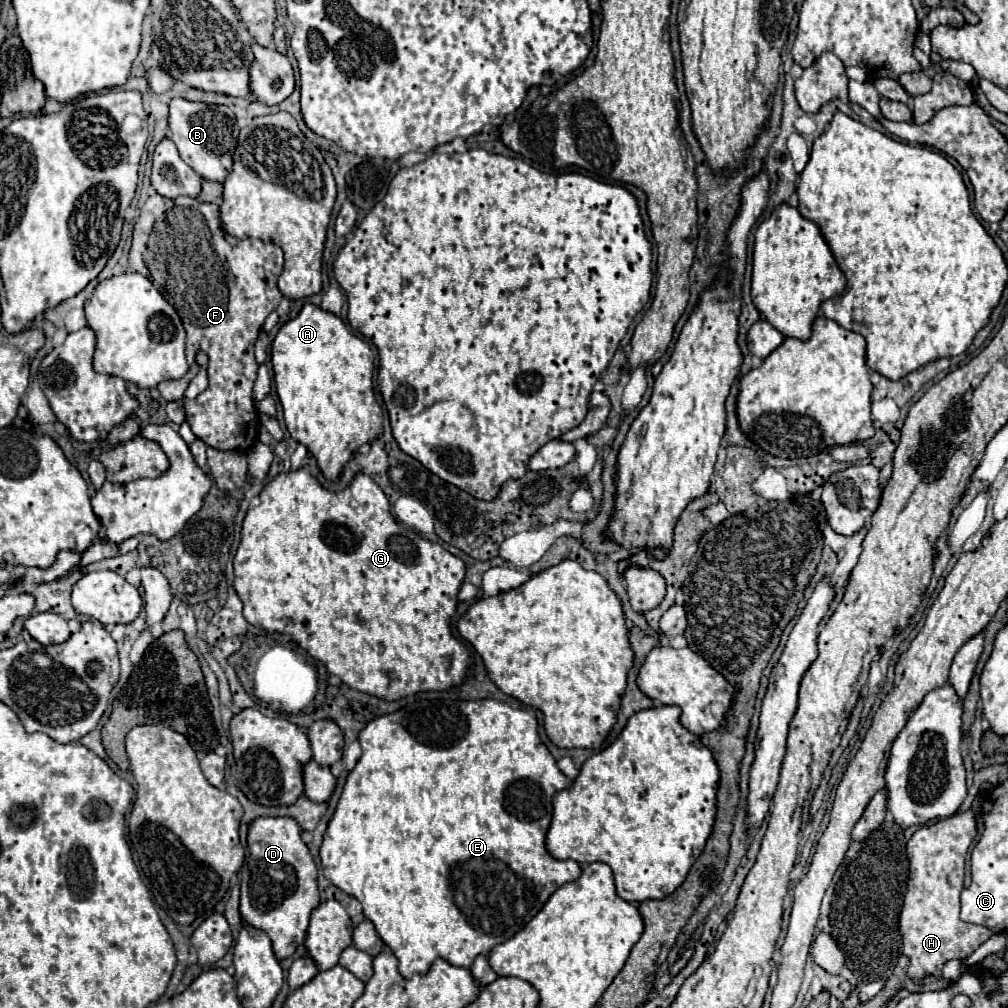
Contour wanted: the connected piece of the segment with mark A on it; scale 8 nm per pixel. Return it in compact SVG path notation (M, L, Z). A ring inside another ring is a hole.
M305 303L301 311L289 319L273 339L271 363L275 373L275 389L285 413L289 435L305 445L317 457L319 469L327 479L337 479L343 465L351 459L361 443L381 435L381 407L373 393L373 351L369 343L357 337L339 315L325 311L313 303Z

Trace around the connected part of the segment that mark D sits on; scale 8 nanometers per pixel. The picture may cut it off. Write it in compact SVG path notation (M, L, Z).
M257 817L249 825L247 835L249 845L249 877L241 877L241 915L245 921L257 929L263 929L273 943L273 951L277 959L285 959L295 953L297 945L303 943L309 915L319 905L319 891L317 891L317 867L307 845L301 839L301 829L293 817Z

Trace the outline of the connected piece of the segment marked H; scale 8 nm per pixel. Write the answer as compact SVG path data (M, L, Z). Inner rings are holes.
M969 809L947 819L939 819L931 827L917 829L907 841L909 881L899 917L899 931L903 937L901 951L909 957L907 975L915 981L923 979L927 973L941 977L941 969L947 961L969 957L993 935L989 927L971 925L959 917L959 895L963 891L965 859L975 837L977 825L973 811Z

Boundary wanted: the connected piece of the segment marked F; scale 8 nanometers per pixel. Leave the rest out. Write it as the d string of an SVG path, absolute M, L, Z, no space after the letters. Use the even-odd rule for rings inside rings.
M159 193L149 195L145 201L141 215L133 229L133 245L129 251L129 267L141 275L145 275L157 291L177 309L185 331L187 331L187 359L189 359L189 373L183 377L183 381L165 381L159 385L159 393L167 401L179 401L185 407L187 423L191 425L191 431L205 441L209 447L229 451L247 451L257 441L257 429L259 429L259 413L255 409L251 389L257 377L259 365L253 357L253 345L261 331L263 321L267 315L279 307L283 295L277 289L277 277L283 269L283 251L275 243L263 243L259 239L235 239L223 231L213 233L211 241L207 241L207 233L211 233L211 227L207 227L207 221L203 213L199 211L199 201L193 197L177 197L167 199ZM197 351L203 351L209 357L207 375L209 375L209 387L197 395L195 399L185 399L185 389L191 383L191 379L199 373L199 365L195 361Z

